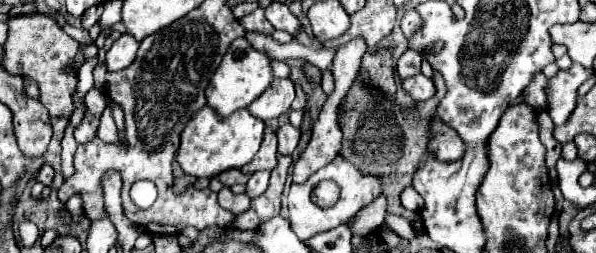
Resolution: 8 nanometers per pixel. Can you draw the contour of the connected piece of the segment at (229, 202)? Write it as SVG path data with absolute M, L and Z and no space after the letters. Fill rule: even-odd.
M222 187L218 193L218 203L232 211L234 215L240 215L242 211L246 211L250 207L250 197L248 195L236 195L230 191L230 187Z

